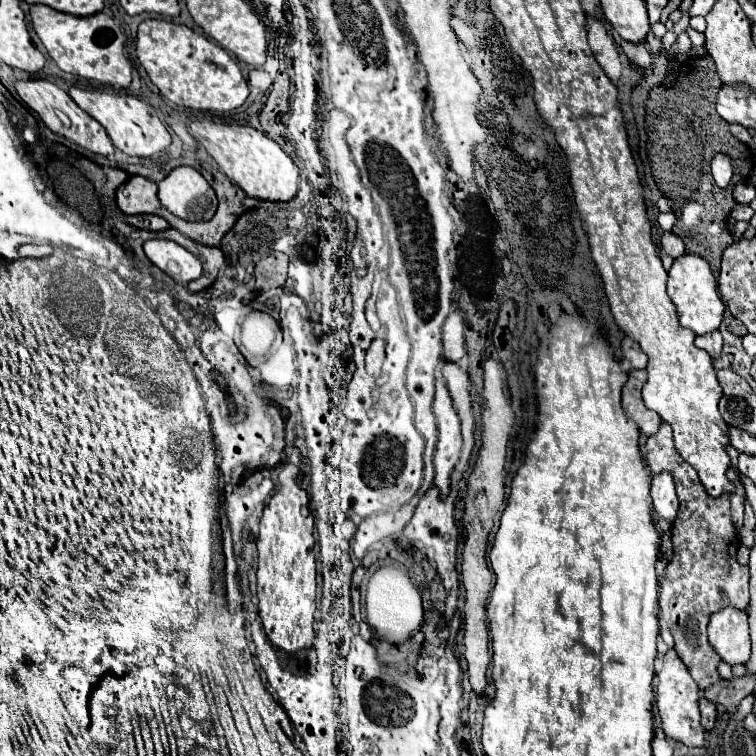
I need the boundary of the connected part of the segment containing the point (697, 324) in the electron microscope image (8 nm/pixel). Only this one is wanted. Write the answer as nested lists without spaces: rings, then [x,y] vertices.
[[[684,253],[674,259],[668,271],[668,295],[678,309],[680,323],[692,329],[696,335],[704,335],[720,327],[722,315],[724,315],[724,303],[718,293],[716,277],[704,257],[694,253]]]

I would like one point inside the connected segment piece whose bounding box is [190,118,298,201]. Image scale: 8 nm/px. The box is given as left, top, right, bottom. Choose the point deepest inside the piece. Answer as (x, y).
(258, 164)

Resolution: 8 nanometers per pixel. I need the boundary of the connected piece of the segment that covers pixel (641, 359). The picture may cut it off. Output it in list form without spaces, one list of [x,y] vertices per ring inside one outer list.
[[[624,337],[622,339],[622,353],[624,353],[624,359],[634,367],[634,369],[646,369],[646,363],[648,363],[648,357],[642,353],[640,345],[630,339],[630,337]]]

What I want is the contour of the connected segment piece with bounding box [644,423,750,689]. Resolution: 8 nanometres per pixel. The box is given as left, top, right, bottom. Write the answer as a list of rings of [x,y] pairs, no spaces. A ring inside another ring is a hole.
[[[666,423],[660,425],[656,435],[648,437],[644,457],[652,473],[670,471],[674,475],[676,493],[680,499],[676,531],[672,531],[674,559],[668,563],[664,571],[664,579],[660,581],[660,607],[662,607],[660,619],[668,625],[676,643],[674,649],[688,667],[692,679],[698,683],[700,689],[706,689],[716,681],[720,681],[716,671],[720,657],[718,653],[714,653],[706,635],[710,615],[726,605],[736,609],[746,609],[750,601],[748,567],[736,563],[738,535],[730,519],[730,497],[722,495],[718,499],[712,499],[710,495],[706,495],[704,487],[698,481],[696,471],[674,449],[672,429]],[[730,545],[734,545],[734,555]]]

